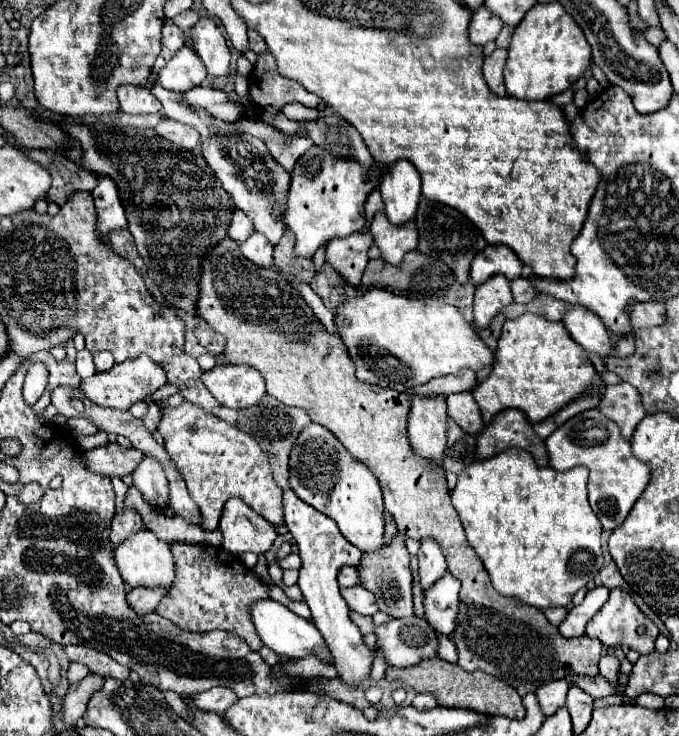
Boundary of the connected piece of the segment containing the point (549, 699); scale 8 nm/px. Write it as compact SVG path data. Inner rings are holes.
M558 679L536 689L536 699L546 717L550 717L552 713L556 713L556 709L566 705L568 689L570 689L570 683L566 679Z

